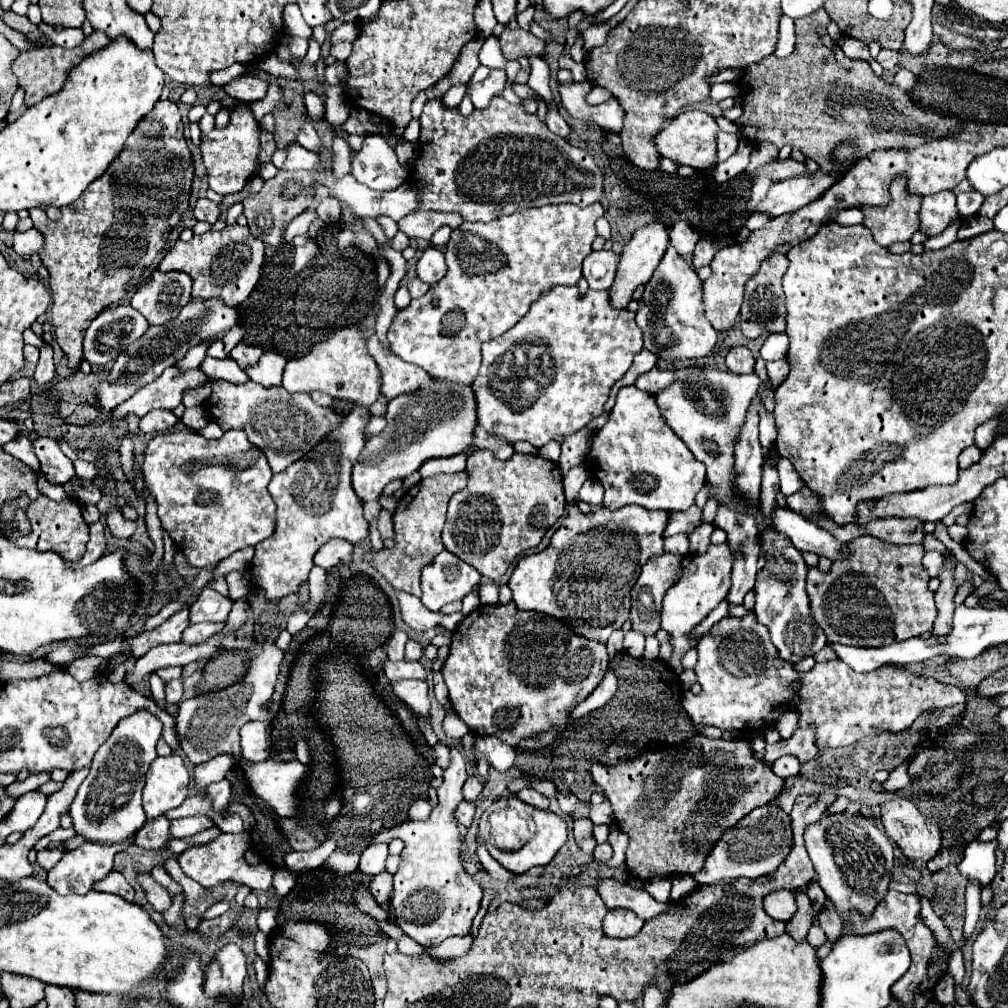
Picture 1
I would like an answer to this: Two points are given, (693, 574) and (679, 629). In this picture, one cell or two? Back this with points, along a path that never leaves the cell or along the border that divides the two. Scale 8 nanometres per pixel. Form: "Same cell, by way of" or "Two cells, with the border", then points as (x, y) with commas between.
Same cell, by way of (691, 602)

